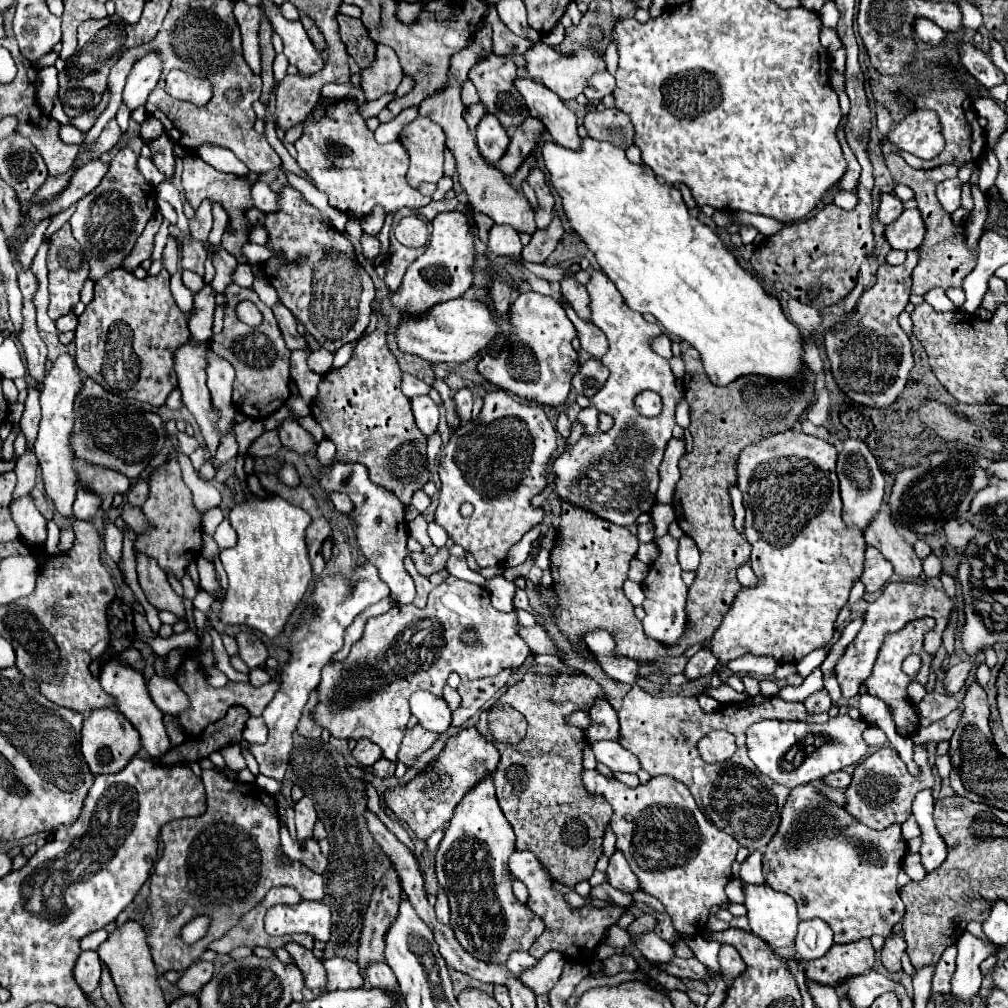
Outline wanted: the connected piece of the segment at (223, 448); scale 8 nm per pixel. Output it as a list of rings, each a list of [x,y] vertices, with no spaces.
[[[228,434],[228,438],[224,438],[224,442],[216,450],[216,456],[212,458],[214,470],[220,470],[220,466],[234,456],[236,456],[236,440],[234,440],[234,434]]]

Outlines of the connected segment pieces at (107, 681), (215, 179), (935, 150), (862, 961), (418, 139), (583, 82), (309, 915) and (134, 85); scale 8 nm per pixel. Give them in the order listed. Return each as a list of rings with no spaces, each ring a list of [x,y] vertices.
[[[108,662],[108,664],[104,664],[104,668],[100,672],[100,684],[110,696],[116,698],[118,710],[138,730],[142,750],[148,754],[148,758],[158,762],[170,750],[170,740],[168,740],[168,734],[166,734],[166,728],[164,728],[164,722],[162,722],[164,714],[156,708],[156,704],[152,704],[152,698],[148,694],[146,682],[144,682],[144,676],[136,670],[132,670],[130,666],[122,666],[120,662]]]
[[[189,154],[183,160],[183,172],[182,172],[182,186],[185,191],[186,200],[198,208],[198,204],[208,198],[208,200],[218,200],[222,202],[222,206],[226,208],[228,216],[230,216],[230,224],[234,226],[234,234],[224,234],[222,236],[222,248],[230,254],[234,254],[238,258],[238,262],[246,262],[244,258],[240,258],[240,246],[244,242],[248,242],[248,232],[250,232],[250,226],[248,226],[248,220],[244,218],[244,210],[252,206],[250,202],[250,182],[244,180],[244,178],[238,178],[238,176],[232,176],[232,174],[222,174],[218,170],[214,170],[212,166],[208,166],[206,162],[202,162],[202,159],[196,155]]]
[[[910,110],[886,140],[900,150],[922,158],[934,158],[944,148],[938,118],[930,110]]]
[[[856,940],[852,944],[834,944],[822,958],[806,962],[806,978],[836,986],[848,974],[864,974],[874,964],[874,948],[870,940]]]
[[[418,116],[400,132],[400,144],[410,156],[408,184],[418,188],[422,182],[438,182],[444,176],[444,130],[430,118]]]
[[[538,42],[534,48],[530,48],[526,54],[526,68],[528,68],[528,76],[536,82],[542,82],[544,86],[548,86],[550,90],[554,90],[564,102],[574,100],[578,94],[584,92],[584,88],[588,88],[588,82],[594,74],[598,72],[606,72],[606,60],[604,54],[600,50],[600,46],[580,46],[578,50],[574,50],[572,54],[562,54],[558,50],[554,50],[552,46]]]
[[[298,902],[294,906],[274,906],[266,914],[266,932],[272,936],[286,936],[286,934],[310,934],[314,940],[328,942],[330,938],[330,908],[322,902]]]
[[[152,50],[146,56],[142,56],[128,74],[128,84],[124,88],[124,102],[130,108],[144,106],[148,92],[156,88],[160,76],[162,76],[162,54],[158,50]]]

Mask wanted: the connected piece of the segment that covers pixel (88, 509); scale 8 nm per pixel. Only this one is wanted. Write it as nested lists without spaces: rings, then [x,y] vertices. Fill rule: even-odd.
[[[78,490],[74,506],[72,506],[74,518],[90,520],[98,512],[98,508],[100,508],[100,498],[96,498],[96,494],[92,494],[88,490]]]

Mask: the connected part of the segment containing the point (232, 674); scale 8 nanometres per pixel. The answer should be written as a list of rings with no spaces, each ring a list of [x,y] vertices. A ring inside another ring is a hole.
[[[210,628],[209,634],[213,639],[213,647],[215,647],[212,653],[215,659],[215,666],[217,667],[217,669],[224,673],[230,681],[248,682],[247,674],[236,672],[236,670],[231,666],[229,660],[230,656],[227,654],[224,648],[221,636],[213,628]]]

